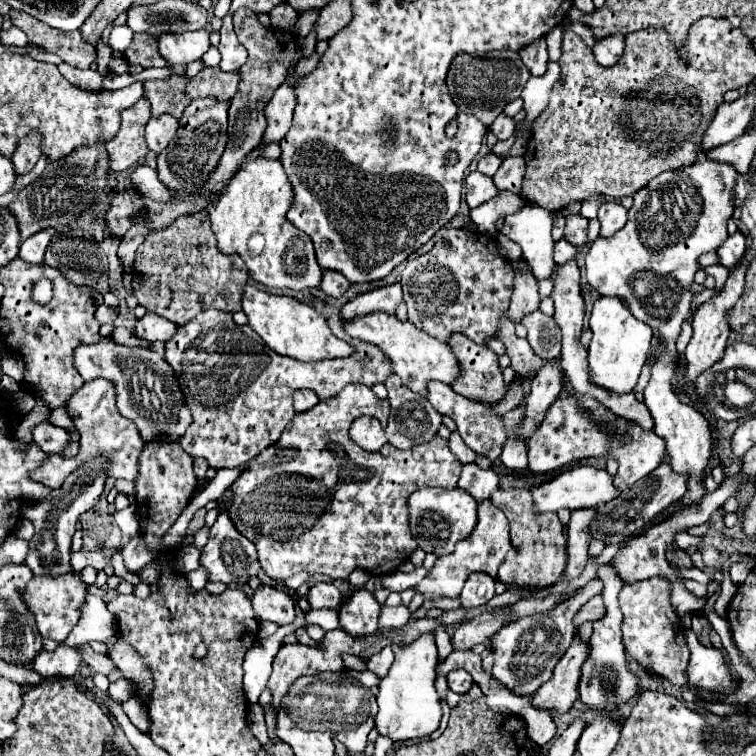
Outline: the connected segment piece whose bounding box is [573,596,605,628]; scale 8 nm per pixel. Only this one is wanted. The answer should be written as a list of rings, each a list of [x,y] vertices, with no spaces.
[[[593,596],[579,612],[577,612],[577,618],[573,618],[575,622],[575,626],[579,628],[583,622],[587,622],[587,620],[595,620],[595,618],[599,618],[599,616],[603,616],[605,614],[605,604],[603,604],[603,598],[601,596]]]

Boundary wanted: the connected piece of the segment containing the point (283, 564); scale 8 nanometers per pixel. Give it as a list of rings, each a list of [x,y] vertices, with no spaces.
[[[345,386],[337,396],[329,398],[329,402],[319,402],[311,410],[297,414],[281,438],[253,458],[251,466],[231,484],[231,520],[237,530],[255,544],[261,568],[273,580],[291,578],[301,570],[345,580],[357,566],[377,576],[393,572],[399,564],[409,560],[411,552],[417,548],[409,530],[409,494],[423,486],[457,486],[463,464],[453,456],[445,438],[437,434],[431,442],[415,446],[405,454],[391,444],[385,444],[379,452],[367,452],[351,442],[347,434],[351,422],[363,414],[387,426],[389,402],[377,398],[369,386]]]

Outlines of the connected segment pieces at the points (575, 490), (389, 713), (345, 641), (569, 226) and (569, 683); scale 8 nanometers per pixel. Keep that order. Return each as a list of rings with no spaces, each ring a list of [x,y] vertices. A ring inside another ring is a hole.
[[[575,466],[575,468],[561,472],[553,480],[547,480],[547,482],[531,488],[531,496],[533,496],[535,510],[539,514],[543,514],[543,512],[557,512],[561,508],[577,510],[577,508],[587,508],[587,506],[599,506],[599,504],[605,504],[605,502],[611,502],[613,498],[617,498],[617,490],[615,490],[613,478],[607,474],[607,470],[599,470],[593,466]]]
[[[433,632],[421,634],[417,640],[407,644],[403,650],[399,646],[395,650],[395,662],[389,674],[379,684],[377,704],[379,712],[375,716],[375,726],[379,734],[389,736],[395,742],[417,740],[429,736],[437,730],[441,720],[441,704],[435,692],[435,666],[437,666],[437,646]]]
[[[329,630],[325,632],[325,638],[319,642],[319,646],[303,646],[303,644],[283,644],[273,660],[273,674],[269,676],[267,688],[271,692],[271,703],[264,705],[262,708],[265,713],[265,721],[268,727],[268,733],[274,734],[276,730],[276,716],[285,698],[285,692],[289,692],[289,688],[295,684],[297,678],[301,676],[315,676],[315,674],[323,674],[323,672],[341,672],[343,666],[343,654],[359,654],[363,650],[367,650],[369,646],[375,646],[379,642],[377,634],[369,634],[369,638],[349,638],[349,634],[345,634],[345,630]]]
[[[579,214],[567,216],[563,238],[573,246],[585,246],[587,244],[587,218],[583,218]]]
[[[575,634],[573,644],[557,662],[553,676],[535,694],[533,704],[539,708],[549,708],[553,714],[561,714],[573,706],[579,698],[577,682],[581,680],[581,666],[589,658],[589,642]]]

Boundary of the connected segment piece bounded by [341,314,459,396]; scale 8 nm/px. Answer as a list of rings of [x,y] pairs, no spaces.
[[[365,314],[365,318],[353,318],[353,322],[341,318],[341,322],[349,336],[379,346],[391,358],[393,372],[413,392],[425,396],[425,384],[429,380],[441,380],[445,384],[451,384],[459,374],[457,360],[445,342],[437,342],[437,338],[431,338],[423,330],[417,330],[413,322],[399,320],[395,314]]]

